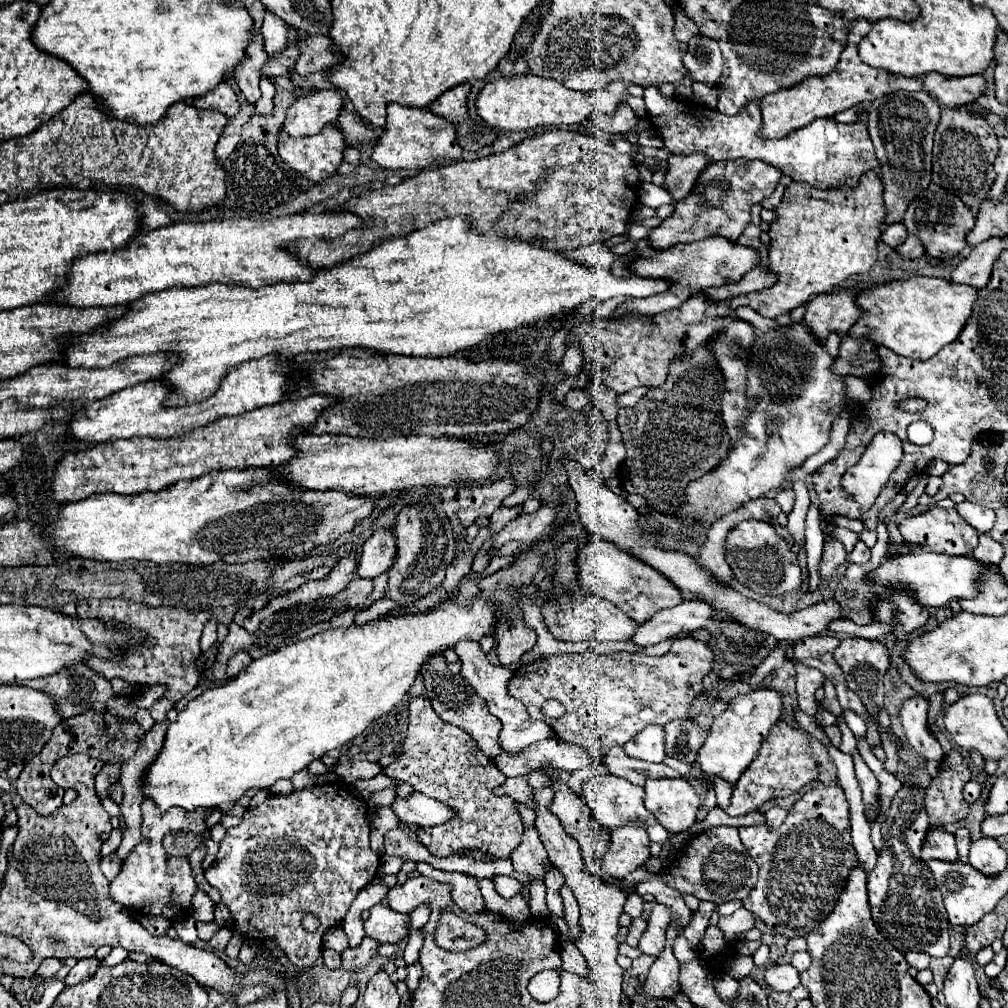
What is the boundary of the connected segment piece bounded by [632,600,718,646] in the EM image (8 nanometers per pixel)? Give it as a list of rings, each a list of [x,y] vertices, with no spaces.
[[[684,600],[672,610],[658,612],[650,620],[646,620],[640,626],[640,632],[632,636],[632,642],[636,646],[650,646],[666,638],[688,634],[702,628],[706,622],[714,620],[716,614],[718,610],[706,604],[704,600]]]

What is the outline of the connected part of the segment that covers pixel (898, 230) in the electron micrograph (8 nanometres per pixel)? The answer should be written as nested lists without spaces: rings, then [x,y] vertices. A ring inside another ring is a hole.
[[[896,222],[896,224],[888,224],[884,228],[882,242],[886,242],[888,246],[894,246],[896,248],[898,244],[902,244],[906,240],[906,236],[908,236],[908,230],[904,228],[904,224],[902,222]]]

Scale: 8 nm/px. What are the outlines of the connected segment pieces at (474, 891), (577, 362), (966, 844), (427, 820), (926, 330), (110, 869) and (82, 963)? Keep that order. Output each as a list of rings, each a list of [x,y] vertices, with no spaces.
[[[418,862],[416,868],[422,876],[434,878],[438,882],[446,882],[450,884],[450,898],[452,902],[462,908],[468,914],[482,914],[488,910],[480,886],[478,886],[478,878],[470,876],[470,874],[460,874],[460,872],[444,872],[444,870],[434,870],[430,864]]]
[[[576,344],[566,346],[566,354],[562,358],[562,368],[564,368],[566,376],[574,376],[574,374],[580,372],[580,368],[582,368],[582,350],[578,350]]]
[[[958,828],[954,836],[956,836],[960,860],[962,860],[962,862],[968,862],[968,848],[970,848],[970,834],[968,834],[968,830],[966,830],[966,828]]]
[[[414,792],[408,800],[396,798],[392,810],[398,814],[400,822],[418,824],[422,828],[450,822],[456,816],[456,812],[450,806],[442,804],[440,800],[428,798],[428,796],[420,794],[420,792]]]
[[[942,278],[894,280],[878,288],[868,288],[858,296],[858,306],[864,310],[864,314],[850,330],[850,336],[866,336],[874,344],[886,346],[900,356],[912,360],[928,360],[940,348],[960,336],[968,318],[972,316],[976,300],[978,288],[968,284],[954,284]]]
[[[114,852],[114,854],[110,854],[110,856],[104,856],[104,858],[102,858],[102,862],[100,862],[100,868],[102,868],[102,872],[104,872],[106,880],[112,880],[112,878],[120,872],[120,860],[118,860],[116,852]]]
[[[92,956],[92,958],[82,958],[78,960],[78,964],[68,972],[66,980],[64,980],[64,986],[66,988],[72,988],[76,986],[78,982],[84,982],[84,980],[90,980],[92,974],[96,974],[96,970],[102,966],[102,960]]]

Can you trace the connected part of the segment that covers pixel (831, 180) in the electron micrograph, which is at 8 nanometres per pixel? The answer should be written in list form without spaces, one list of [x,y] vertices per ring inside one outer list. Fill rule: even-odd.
[[[648,86],[644,88],[644,102],[646,102],[648,118],[654,130],[660,134],[664,148],[670,154],[704,152],[714,162],[738,160],[738,158],[764,160],[780,168],[782,174],[788,174],[798,182],[808,182],[814,188],[856,186],[858,176],[878,168],[874,146],[866,132],[864,122],[838,124],[832,118],[814,120],[804,128],[792,130],[782,140],[764,140],[760,136],[762,112],[756,100],[750,102],[744,110],[740,110],[736,116],[726,116],[718,110],[696,106],[676,96],[664,96],[658,86]],[[696,112],[700,112],[700,116]]]

